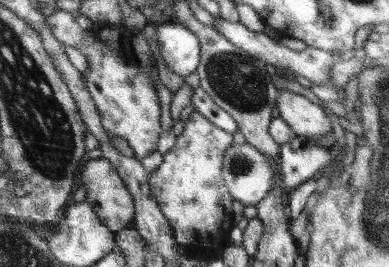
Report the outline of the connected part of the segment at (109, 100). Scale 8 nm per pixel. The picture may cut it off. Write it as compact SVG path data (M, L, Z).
M97 26L84 31L78 49L86 58L89 68L86 73L81 73L81 79L101 117L102 128L109 135L123 138L134 150L137 161L141 161L156 149L158 135L163 131L160 127L160 101L156 83L152 77L140 71L138 63L128 63L114 53L114 48L101 41Z

